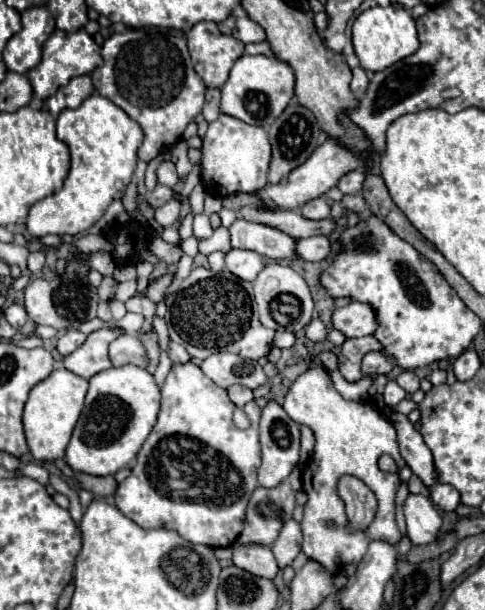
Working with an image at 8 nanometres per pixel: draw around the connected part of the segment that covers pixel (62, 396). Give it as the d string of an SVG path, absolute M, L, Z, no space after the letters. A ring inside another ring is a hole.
M57 368L29 392L29 400L23 412L23 426L25 426L29 452L35 460L43 462L65 456L65 446L69 444L71 432L83 410L87 388L89 384L85 378L69 372L67 368Z

